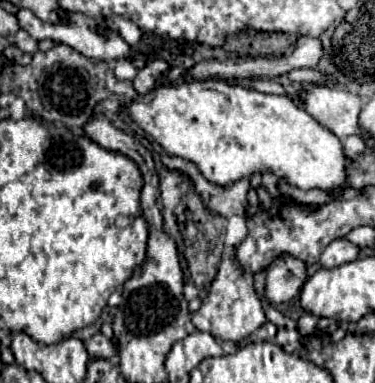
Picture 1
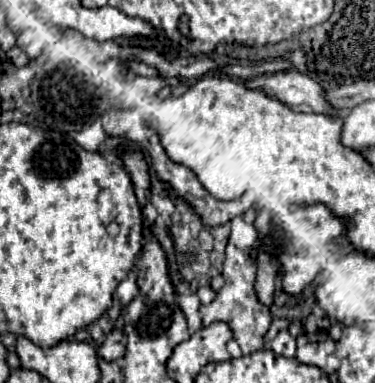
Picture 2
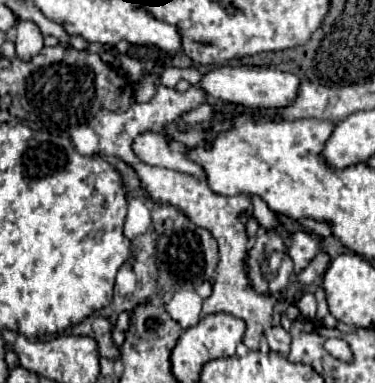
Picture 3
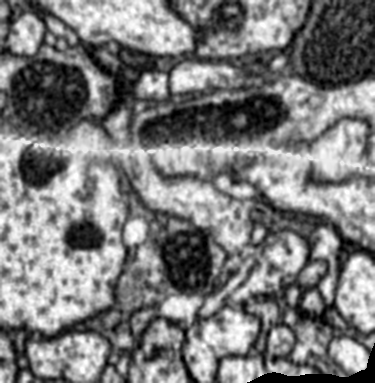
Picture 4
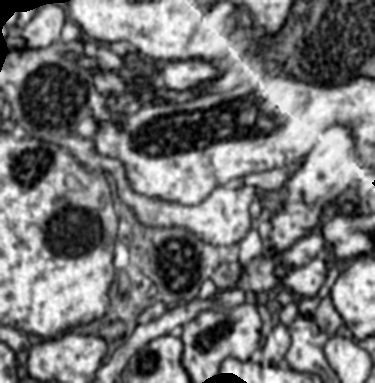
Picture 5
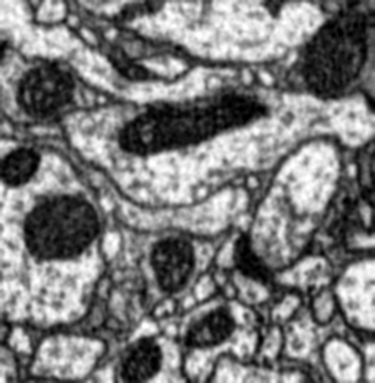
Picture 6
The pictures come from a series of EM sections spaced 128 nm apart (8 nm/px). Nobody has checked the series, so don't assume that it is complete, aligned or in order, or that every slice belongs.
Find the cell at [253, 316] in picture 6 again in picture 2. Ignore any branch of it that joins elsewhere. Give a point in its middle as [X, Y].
[209, 344]

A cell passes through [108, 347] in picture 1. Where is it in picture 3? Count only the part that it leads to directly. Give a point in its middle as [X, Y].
[122, 327]

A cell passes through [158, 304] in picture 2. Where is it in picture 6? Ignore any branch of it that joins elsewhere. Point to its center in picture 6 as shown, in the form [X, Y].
[151, 375]

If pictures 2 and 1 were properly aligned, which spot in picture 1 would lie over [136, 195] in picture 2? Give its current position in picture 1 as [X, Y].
[133, 192]

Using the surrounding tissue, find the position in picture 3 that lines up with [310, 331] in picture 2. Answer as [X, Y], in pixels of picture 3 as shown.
[307, 328]

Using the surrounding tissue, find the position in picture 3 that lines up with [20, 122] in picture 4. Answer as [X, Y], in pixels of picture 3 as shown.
[26, 121]

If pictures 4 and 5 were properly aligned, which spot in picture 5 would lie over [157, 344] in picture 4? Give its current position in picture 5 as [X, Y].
[155, 347]

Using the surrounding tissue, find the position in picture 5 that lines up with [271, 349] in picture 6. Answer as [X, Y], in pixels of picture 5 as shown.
[275, 352]

